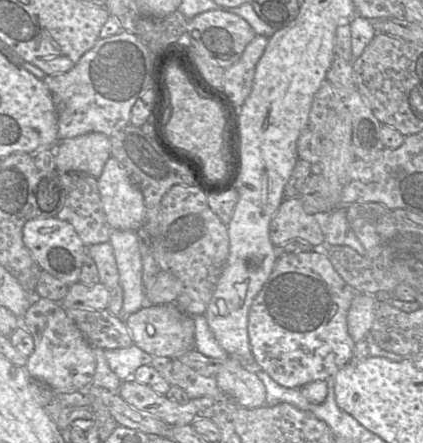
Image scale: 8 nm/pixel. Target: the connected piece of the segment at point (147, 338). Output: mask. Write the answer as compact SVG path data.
M176 304L143 307L125 319L133 344L153 357L172 360L195 349L193 317L184 313Z

